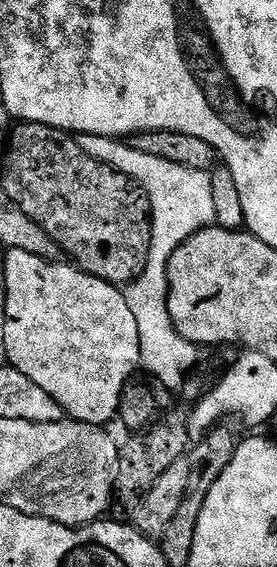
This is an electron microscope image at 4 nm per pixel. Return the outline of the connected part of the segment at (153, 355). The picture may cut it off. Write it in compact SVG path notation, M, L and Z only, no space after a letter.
M89 133L79 134L82 151L118 171L132 177L144 188L144 194L152 208L152 238L150 259L146 259L144 285L144 313L142 309L142 336L140 338L140 365L149 378L161 381L167 389L179 390L184 376L200 361L201 350L192 345L174 327L168 310L168 264L170 255L198 231L207 229L215 222L214 198L210 192L210 176L202 171L190 171L190 167L178 167L167 159L157 159L134 151L123 140L114 137L99 137Z

